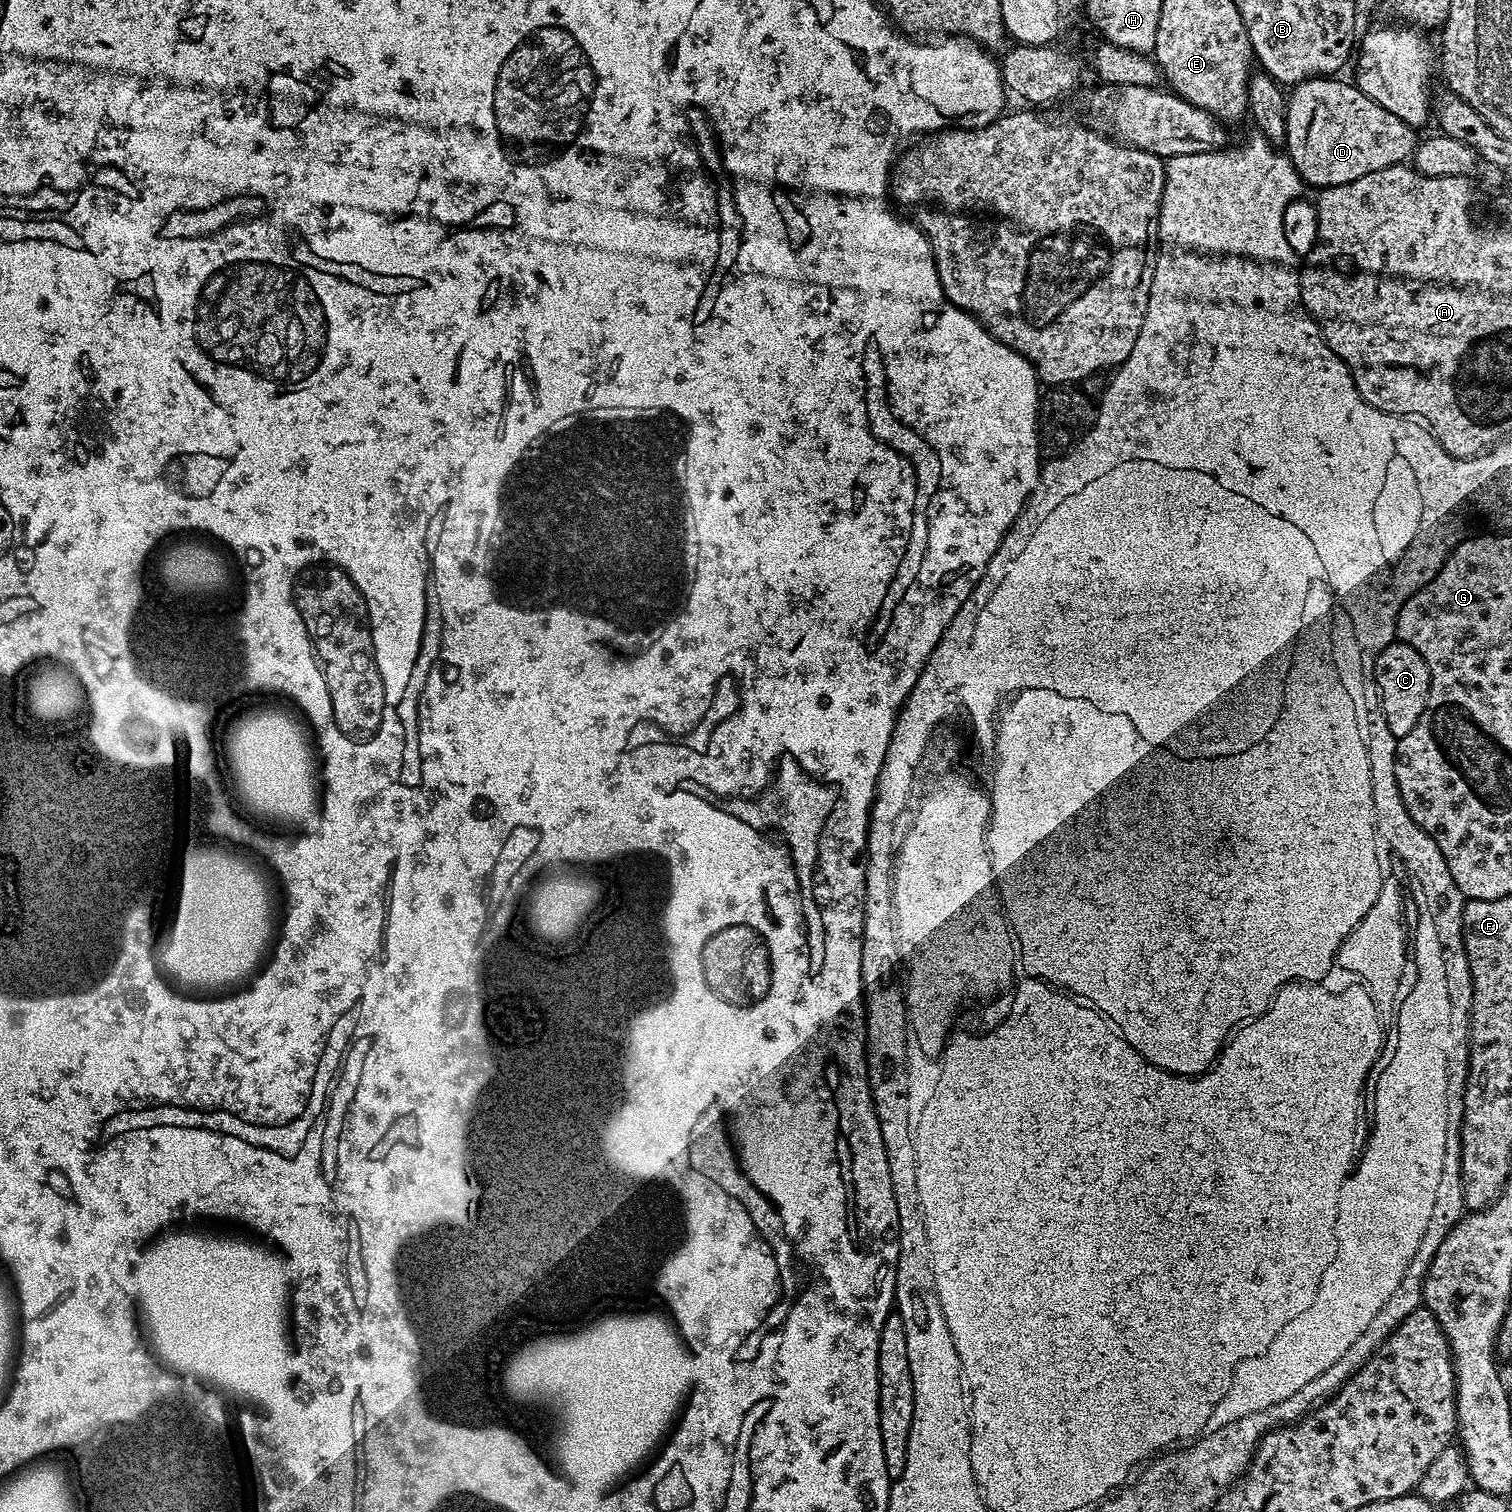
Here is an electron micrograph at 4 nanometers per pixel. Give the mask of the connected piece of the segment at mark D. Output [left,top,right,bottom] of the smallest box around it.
[1286,78,1418,190]

